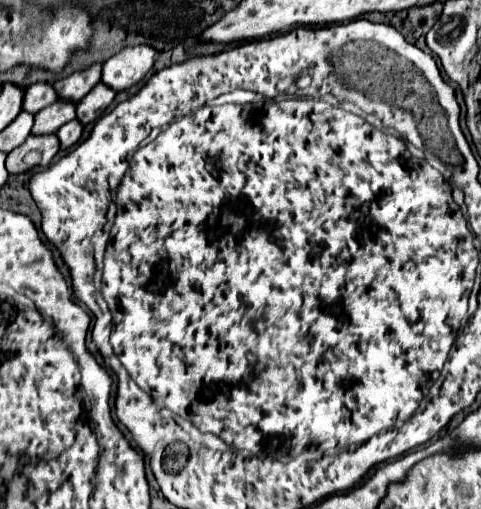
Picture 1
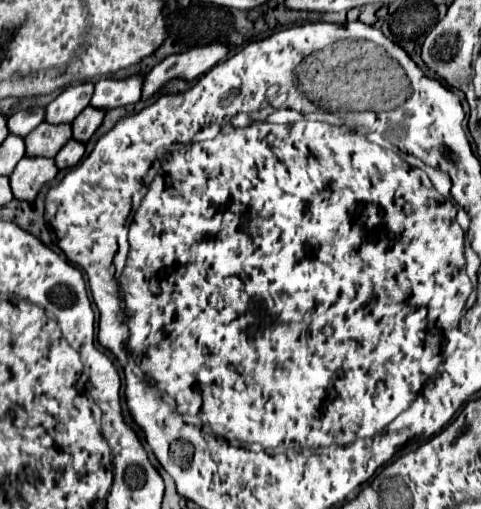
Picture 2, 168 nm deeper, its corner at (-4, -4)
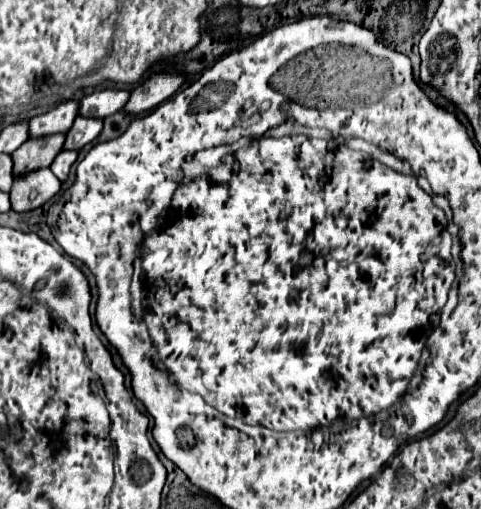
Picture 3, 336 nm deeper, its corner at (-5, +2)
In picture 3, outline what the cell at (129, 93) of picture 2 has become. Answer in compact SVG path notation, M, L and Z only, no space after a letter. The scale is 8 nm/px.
M99 90L83 100L79 100L79 116L89 116L89 118L99 118L105 120L107 116L119 112L129 100L127 90Z

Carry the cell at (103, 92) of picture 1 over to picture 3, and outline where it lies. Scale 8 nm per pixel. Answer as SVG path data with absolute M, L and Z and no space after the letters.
M77 116L71 130L65 136L63 150L81 150L85 144L93 142L101 134L101 128L103 128L101 120Z

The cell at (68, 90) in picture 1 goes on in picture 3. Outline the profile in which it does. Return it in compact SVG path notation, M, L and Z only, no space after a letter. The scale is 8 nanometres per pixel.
M75 100L61 102L59 106L51 108L49 112L31 118L29 120L29 138L65 134L77 116L77 104L79 102L75 102Z

